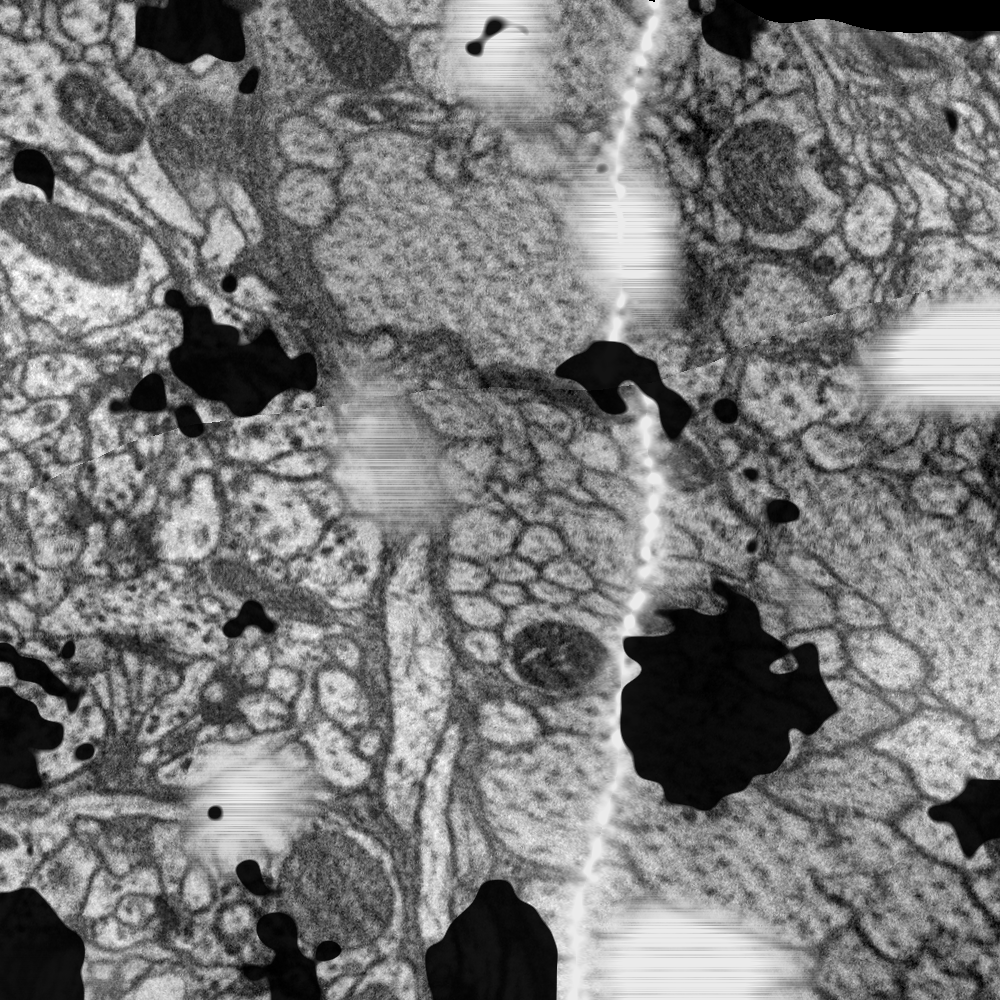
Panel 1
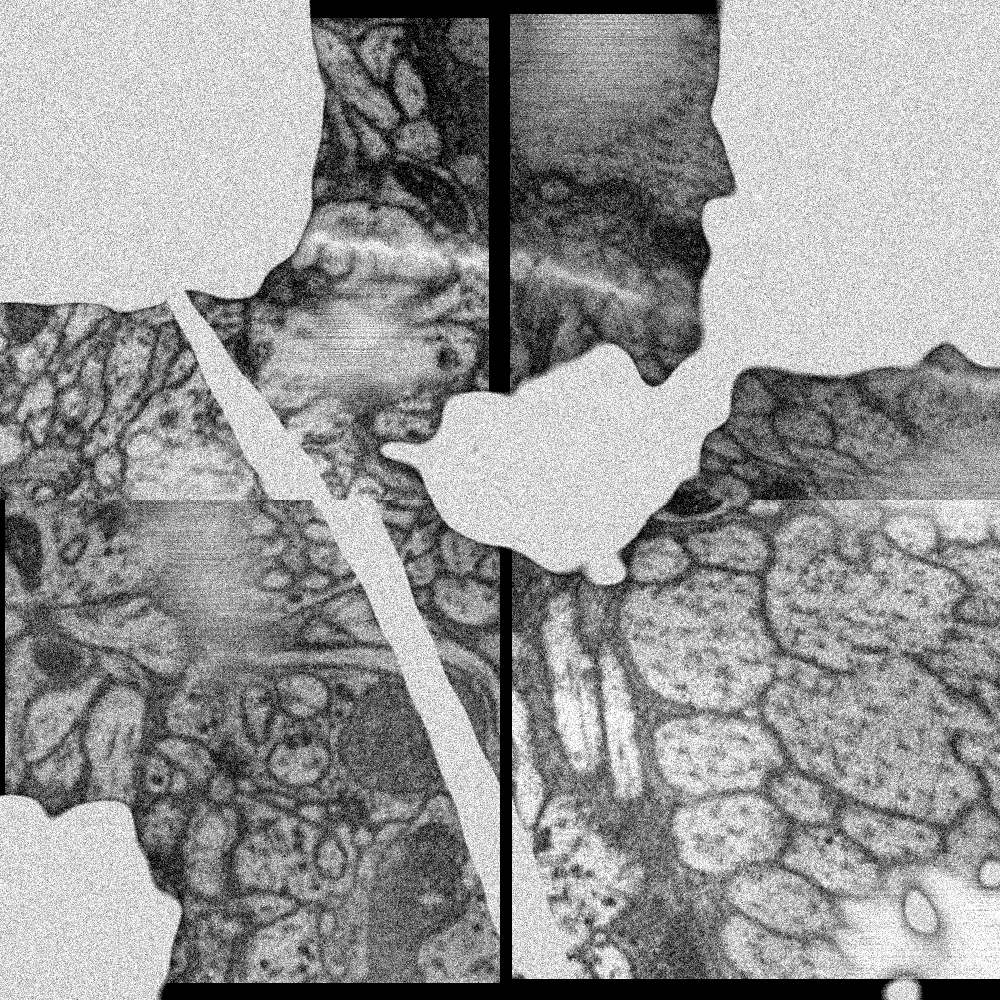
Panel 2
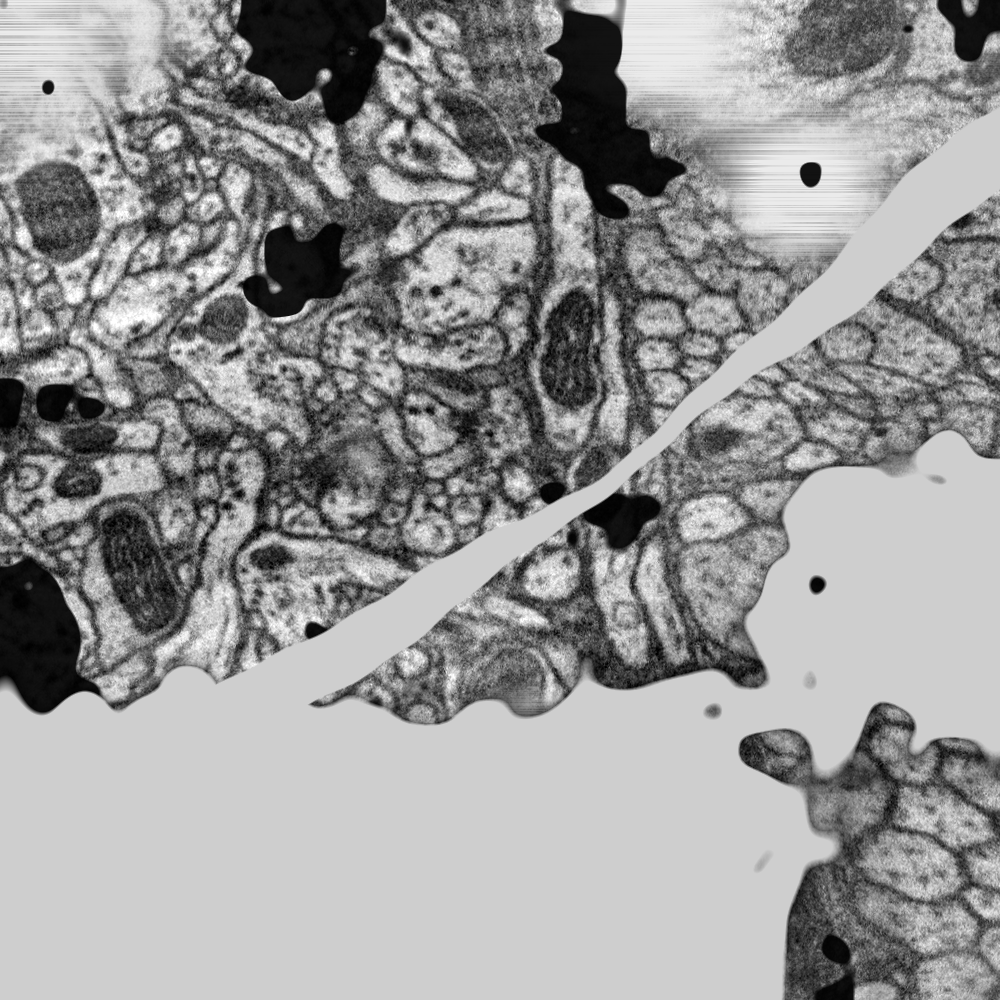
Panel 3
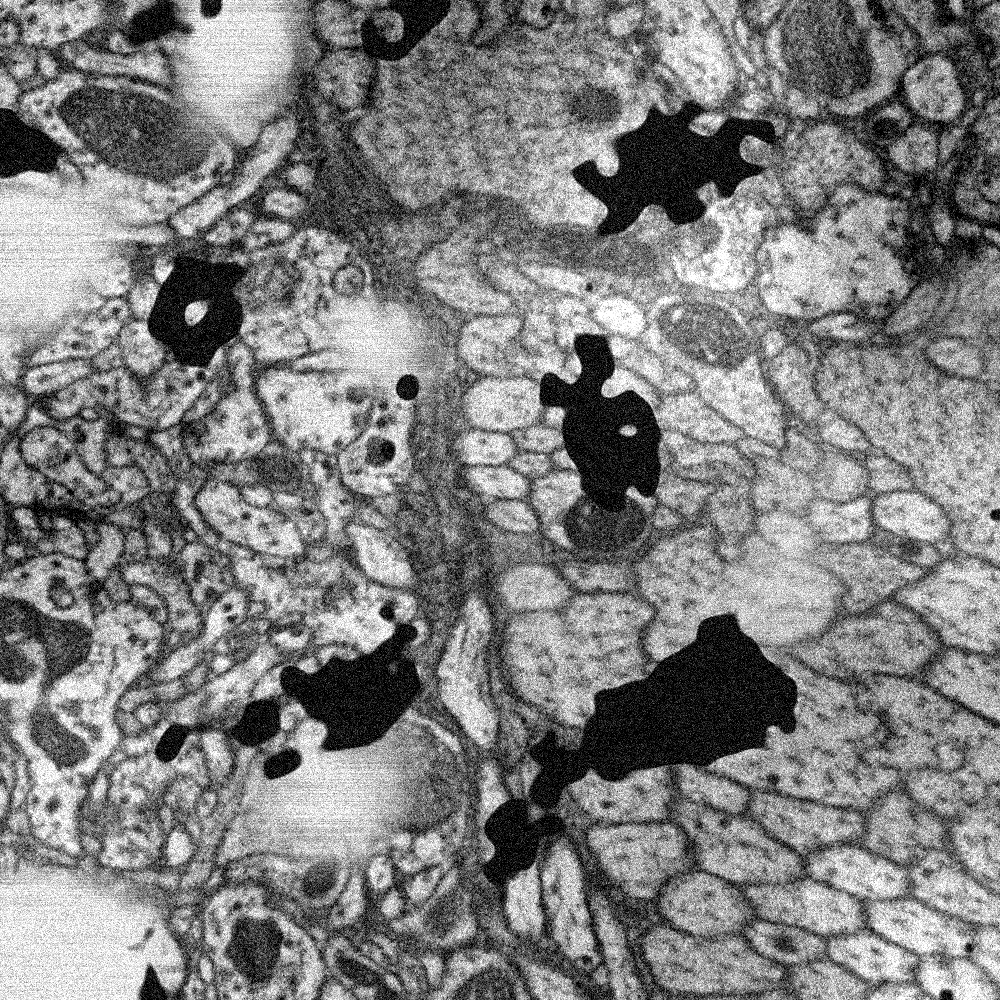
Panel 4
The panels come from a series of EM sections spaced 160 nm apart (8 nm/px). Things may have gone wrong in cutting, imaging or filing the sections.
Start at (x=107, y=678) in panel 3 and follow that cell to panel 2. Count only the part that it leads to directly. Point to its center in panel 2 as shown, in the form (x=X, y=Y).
(x=53, y=716)

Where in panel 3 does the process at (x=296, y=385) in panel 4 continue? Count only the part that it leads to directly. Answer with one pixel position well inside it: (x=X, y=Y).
(x=458, y=281)

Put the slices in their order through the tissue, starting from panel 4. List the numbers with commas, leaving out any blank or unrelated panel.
4, 1, 2, 3

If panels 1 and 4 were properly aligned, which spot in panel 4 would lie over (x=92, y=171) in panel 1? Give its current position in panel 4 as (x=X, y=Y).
(x=159, y=65)

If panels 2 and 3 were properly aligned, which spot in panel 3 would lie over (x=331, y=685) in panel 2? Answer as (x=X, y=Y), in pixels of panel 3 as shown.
(x=436, y=647)

